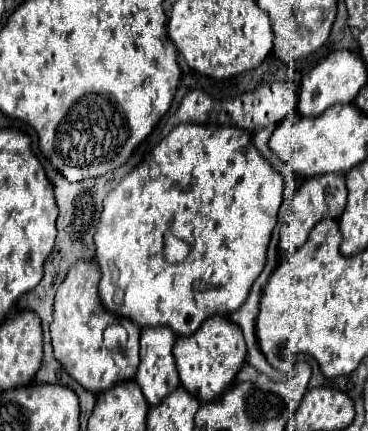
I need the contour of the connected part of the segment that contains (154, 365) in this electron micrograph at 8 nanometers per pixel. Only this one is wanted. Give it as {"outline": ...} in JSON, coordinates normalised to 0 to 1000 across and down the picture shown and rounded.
{"outline":[[[459,759],[383,763],[383,842],[367,884],[405,940],[432,940],[465,903],[486,898],[476,828],[465,819],[476,787],[481,777]]]}

